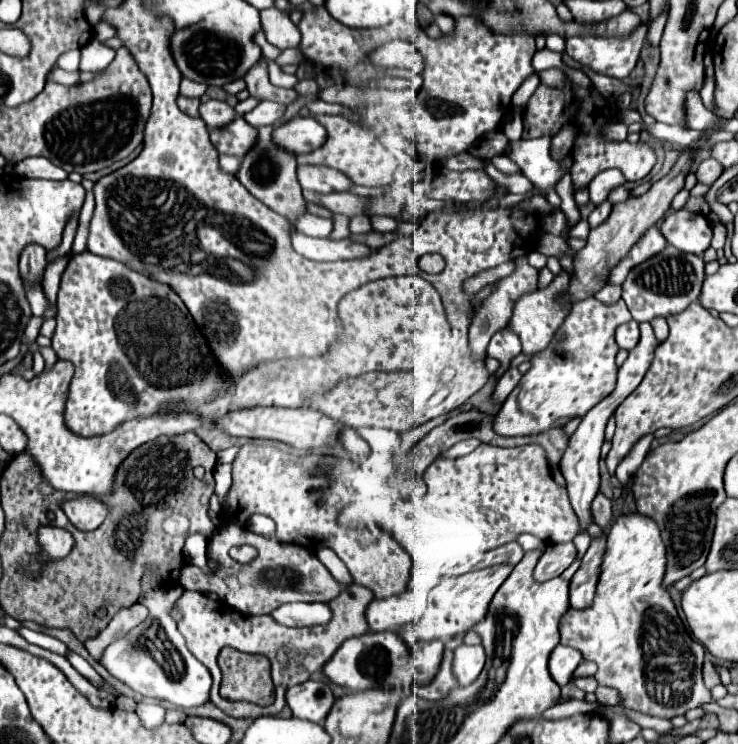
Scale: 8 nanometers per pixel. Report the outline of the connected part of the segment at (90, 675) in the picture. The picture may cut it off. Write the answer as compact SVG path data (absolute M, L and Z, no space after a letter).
M70 651L70 653L68 653L68 661L70 661L86 679L90 679L90 683L94 683L98 689L102 689L102 681L104 681L104 679L92 669L92 665L90 665L86 659L82 659L80 655L76 655L76 653Z

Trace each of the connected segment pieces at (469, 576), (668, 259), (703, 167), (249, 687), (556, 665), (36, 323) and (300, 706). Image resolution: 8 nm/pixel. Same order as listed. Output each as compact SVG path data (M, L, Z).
M504 563L504 565L486 567L486 569L480 569L480 571L470 571L466 575L460 575L460 577L444 579L434 589L434 595L430 597L430 605L428 605L428 611L426 611L424 619L420 623L416 623L416 625L406 625L402 629L404 641L408 645L416 645L416 641L430 641L430 639L446 641L446 639L450 639L454 635L470 631L472 625L476 625L478 621L484 619L494 593L508 579L512 569L514 569L514 565Z
M666 247L656 257L640 263L622 283L622 299L626 301L634 321L650 321L654 317L668 317L684 311L700 297L704 283L704 259L692 253Z
M706 159L698 165L696 169L696 179L698 183L704 183L704 185L710 185L714 183L718 177L720 177L722 169L720 169L720 163L718 161L712 161L712 159Z
M262 655L218 657L222 669L220 695L230 701L250 701L270 705L274 701L274 685L270 677L270 661Z
M558 645L550 655L550 675L562 687L570 681L572 673L580 665L580 661L582 661L582 653L578 649Z
M30 317L24 331L24 338L27 343L34 343L34 341L36 341L42 323L44 323L44 317Z
M304 681L296 687L290 687L286 693L288 707L294 717L306 719L312 723L322 723L334 703L334 695L328 683L322 681Z

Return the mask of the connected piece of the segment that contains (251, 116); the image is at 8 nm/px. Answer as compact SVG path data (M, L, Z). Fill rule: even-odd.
M262 101L258 103L250 113L244 115L244 119L254 125L254 127L260 127L260 125L274 125L286 111L286 105L282 103L276 103L276 101Z

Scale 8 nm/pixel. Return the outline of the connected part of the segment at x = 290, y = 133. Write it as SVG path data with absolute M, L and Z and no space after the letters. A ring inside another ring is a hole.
M310 115L310 117L294 117L284 125L274 129L276 141L284 145L284 149L292 149L292 153L302 155L318 149L326 141L326 129Z

